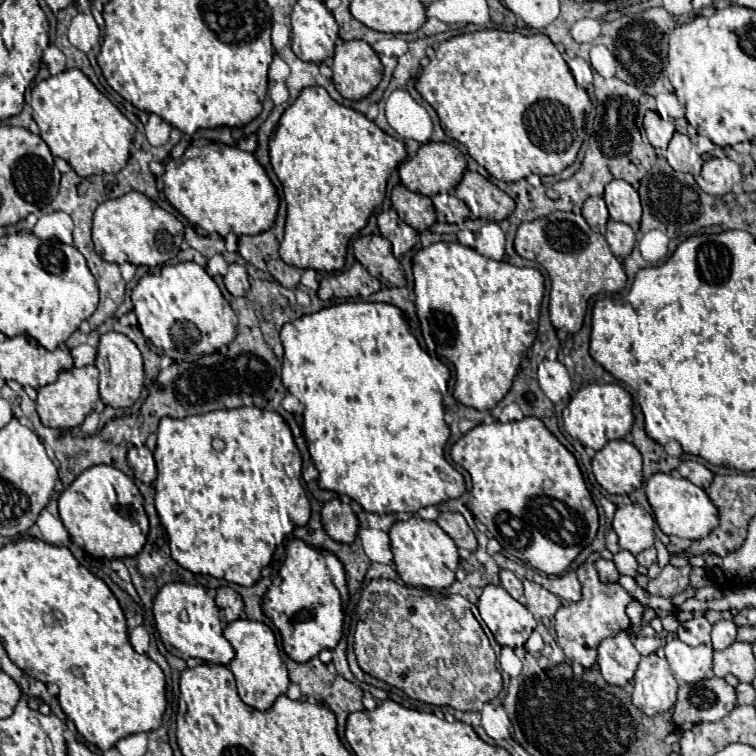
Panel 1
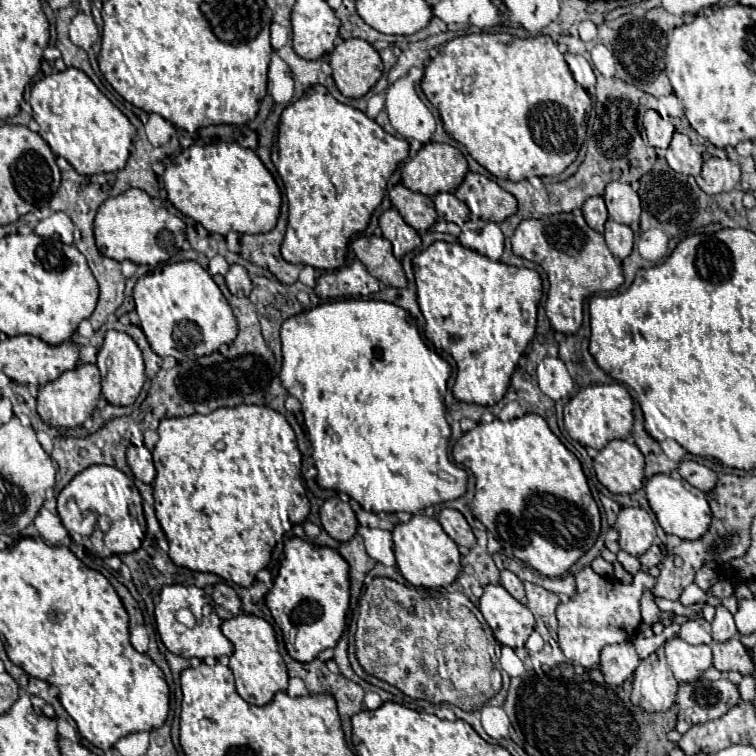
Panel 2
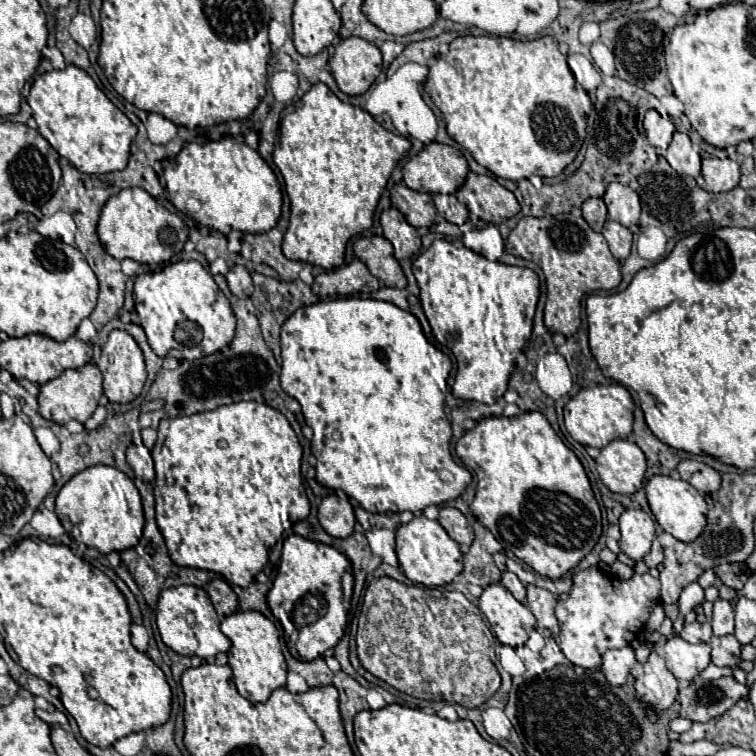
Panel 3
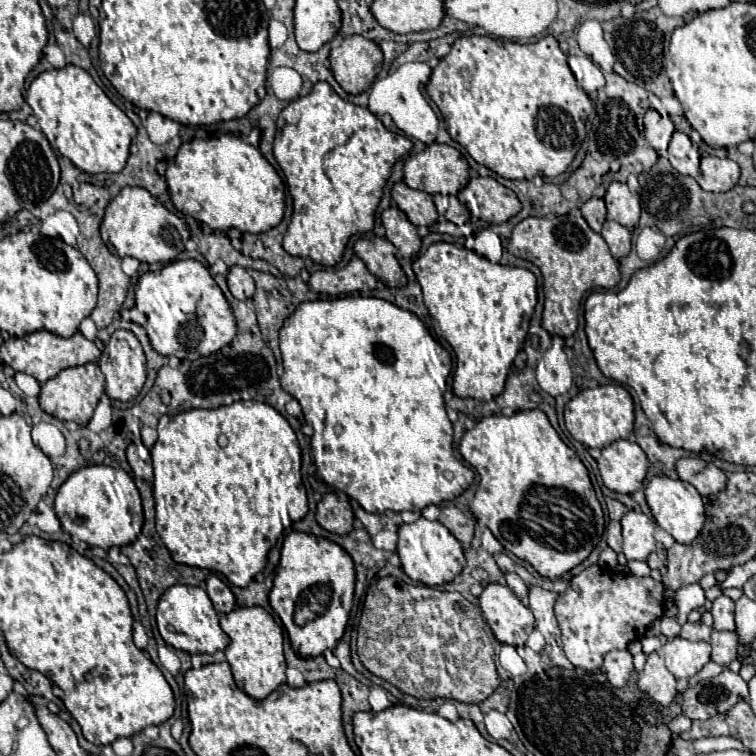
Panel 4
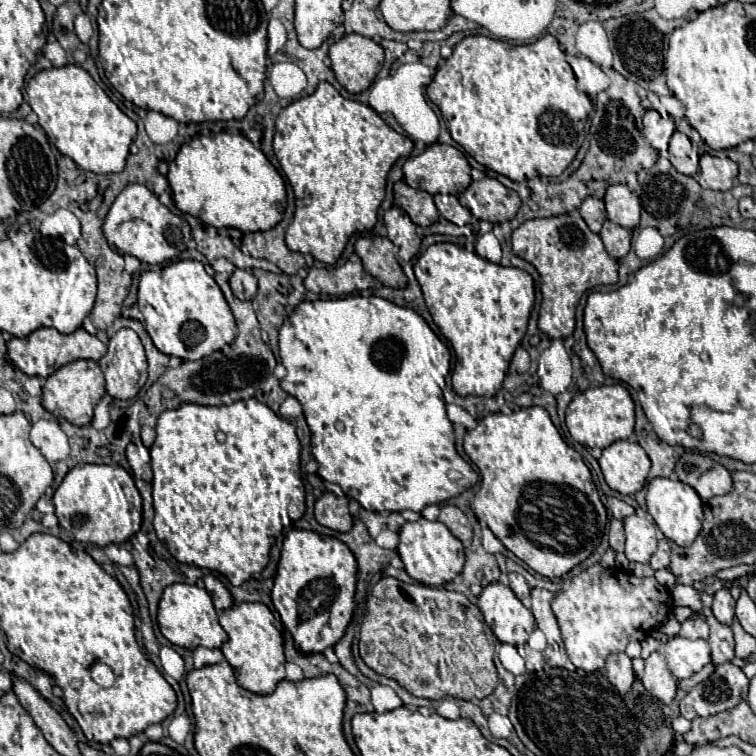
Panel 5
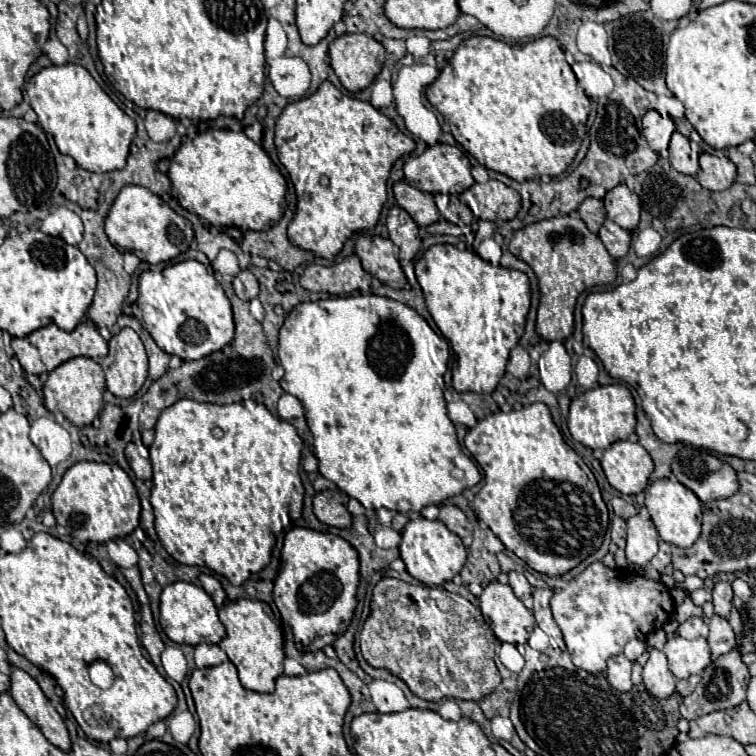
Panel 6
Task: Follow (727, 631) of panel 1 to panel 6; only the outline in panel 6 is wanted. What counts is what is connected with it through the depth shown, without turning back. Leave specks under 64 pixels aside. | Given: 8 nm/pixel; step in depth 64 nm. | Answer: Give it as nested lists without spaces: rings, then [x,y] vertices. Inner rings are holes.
[[[720,580],[714,584],[712,588],[712,594],[714,594],[714,610],[716,614],[720,614],[722,618],[728,618],[730,610],[732,610],[732,588],[728,582]]]

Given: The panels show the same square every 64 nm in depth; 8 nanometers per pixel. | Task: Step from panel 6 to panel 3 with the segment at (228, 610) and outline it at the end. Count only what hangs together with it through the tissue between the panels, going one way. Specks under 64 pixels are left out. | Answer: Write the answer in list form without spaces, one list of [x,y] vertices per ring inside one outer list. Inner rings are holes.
[[[256,610],[234,612],[220,622],[220,630],[232,642],[232,648],[228,650],[228,666],[232,668],[238,692],[246,700],[250,700],[252,704],[266,702],[276,688],[286,686],[286,662],[280,648],[278,628],[272,620]]]

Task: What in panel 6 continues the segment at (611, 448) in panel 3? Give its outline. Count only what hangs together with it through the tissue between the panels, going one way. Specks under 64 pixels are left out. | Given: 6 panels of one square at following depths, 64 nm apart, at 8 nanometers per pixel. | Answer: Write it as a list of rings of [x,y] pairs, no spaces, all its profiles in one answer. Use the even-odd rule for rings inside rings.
[[[630,440],[614,442],[604,452],[600,464],[610,486],[622,494],[644,492],[654,470],[650,454],[638,442]]]

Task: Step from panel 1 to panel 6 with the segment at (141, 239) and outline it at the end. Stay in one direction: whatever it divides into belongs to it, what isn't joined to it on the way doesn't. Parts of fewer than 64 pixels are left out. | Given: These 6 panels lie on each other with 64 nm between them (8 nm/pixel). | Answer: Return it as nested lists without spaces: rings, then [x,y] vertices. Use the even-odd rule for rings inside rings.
[[[124,186],[120,190],[106,218],[106,234],[114,246],[136,254],[148,264],[172,260],[174,256],[186,252],[194,240],[190,220],[176,214],[160,196],[142,186]]]

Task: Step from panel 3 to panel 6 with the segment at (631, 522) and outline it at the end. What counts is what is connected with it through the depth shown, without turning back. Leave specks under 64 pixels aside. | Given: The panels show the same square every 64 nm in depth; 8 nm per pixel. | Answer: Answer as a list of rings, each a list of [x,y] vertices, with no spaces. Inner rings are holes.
[[[646,507],[628,520],[626,528],[626,558],[632,566],[648,566],[648,562],[656,556],[660,537]]]

